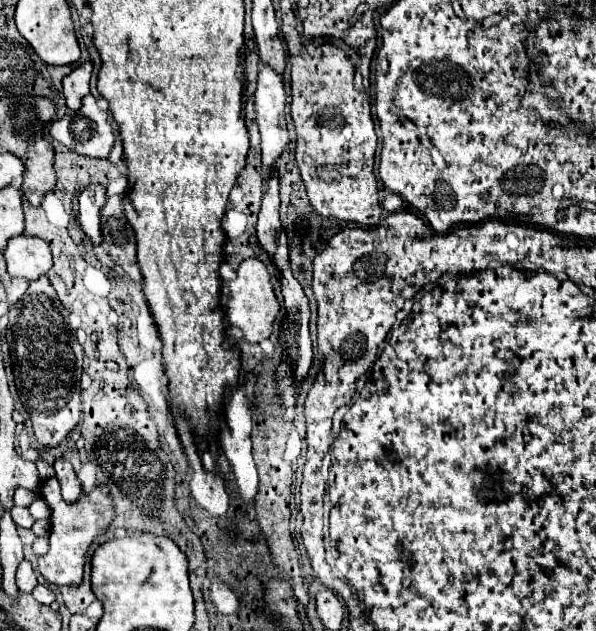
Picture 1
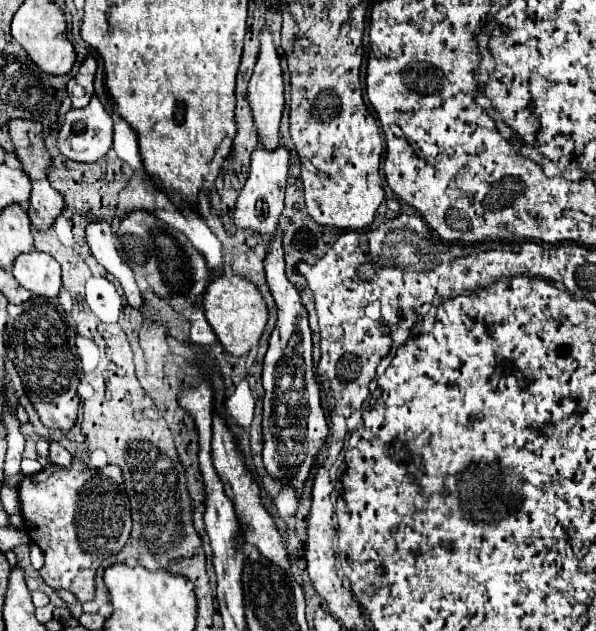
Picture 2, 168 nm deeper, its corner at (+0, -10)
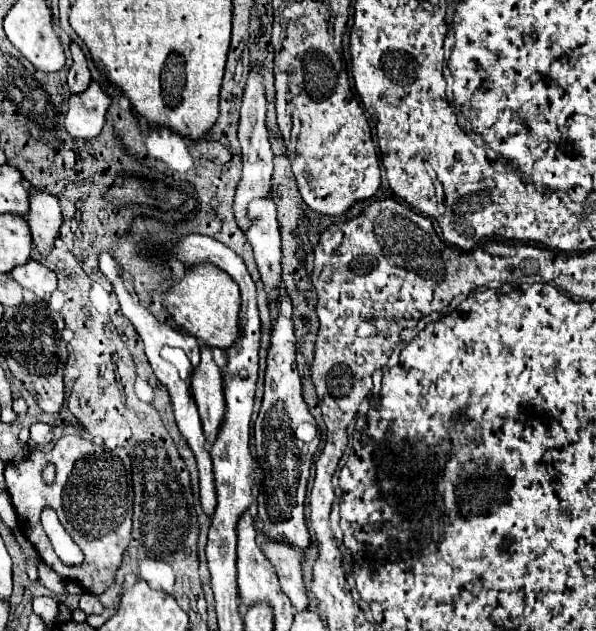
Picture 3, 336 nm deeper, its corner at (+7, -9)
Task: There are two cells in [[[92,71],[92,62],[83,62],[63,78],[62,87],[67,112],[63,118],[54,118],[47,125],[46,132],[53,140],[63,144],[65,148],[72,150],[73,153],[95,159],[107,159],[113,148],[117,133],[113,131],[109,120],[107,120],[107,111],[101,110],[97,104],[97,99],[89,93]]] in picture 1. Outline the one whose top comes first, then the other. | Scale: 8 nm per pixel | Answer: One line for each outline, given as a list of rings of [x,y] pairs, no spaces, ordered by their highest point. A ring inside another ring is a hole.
[[[91,61],[83,62],[62,80],[63,95],[67,109],[78,111],[82,106],[82,99],[89,93],[89,81],[93,71]]]
[[[86,94],[78,111],[67,109],[63,118],[54,118],[47,125],[46,132],[53,140],[63,144],[65,148],[72,150],[73,153],[95,159],[107,159],[117,134],[113,131],[111,124],[109,124],[107,115],[107,111],[101,110],[98,106],[97,99],[91,94]]]

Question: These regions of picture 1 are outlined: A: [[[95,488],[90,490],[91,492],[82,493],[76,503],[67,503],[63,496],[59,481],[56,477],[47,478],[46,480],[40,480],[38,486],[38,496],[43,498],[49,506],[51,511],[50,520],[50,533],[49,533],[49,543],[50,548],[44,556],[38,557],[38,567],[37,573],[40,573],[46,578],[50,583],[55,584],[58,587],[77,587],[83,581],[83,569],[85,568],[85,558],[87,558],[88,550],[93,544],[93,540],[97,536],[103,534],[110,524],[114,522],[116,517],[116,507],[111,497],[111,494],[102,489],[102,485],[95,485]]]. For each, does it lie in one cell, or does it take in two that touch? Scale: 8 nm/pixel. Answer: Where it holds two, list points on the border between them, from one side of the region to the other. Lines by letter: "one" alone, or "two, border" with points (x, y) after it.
A: one

